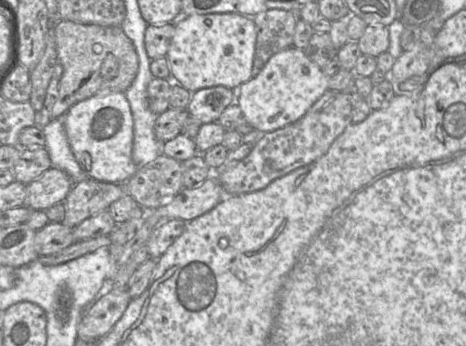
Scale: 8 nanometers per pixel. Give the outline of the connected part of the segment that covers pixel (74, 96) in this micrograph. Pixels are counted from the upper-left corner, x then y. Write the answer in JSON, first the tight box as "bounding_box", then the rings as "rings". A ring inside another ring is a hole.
{"bounding_box":[51,20,139,119],"rings":[[[59,20],[54,24],[54,34],[63,74],[59,80],[58,97],[51,110],[52,119],[64,117],[73,105],[101,91],[125,93],[133,83],[139,69],[139,58],[133,42],[120,26]]]}

